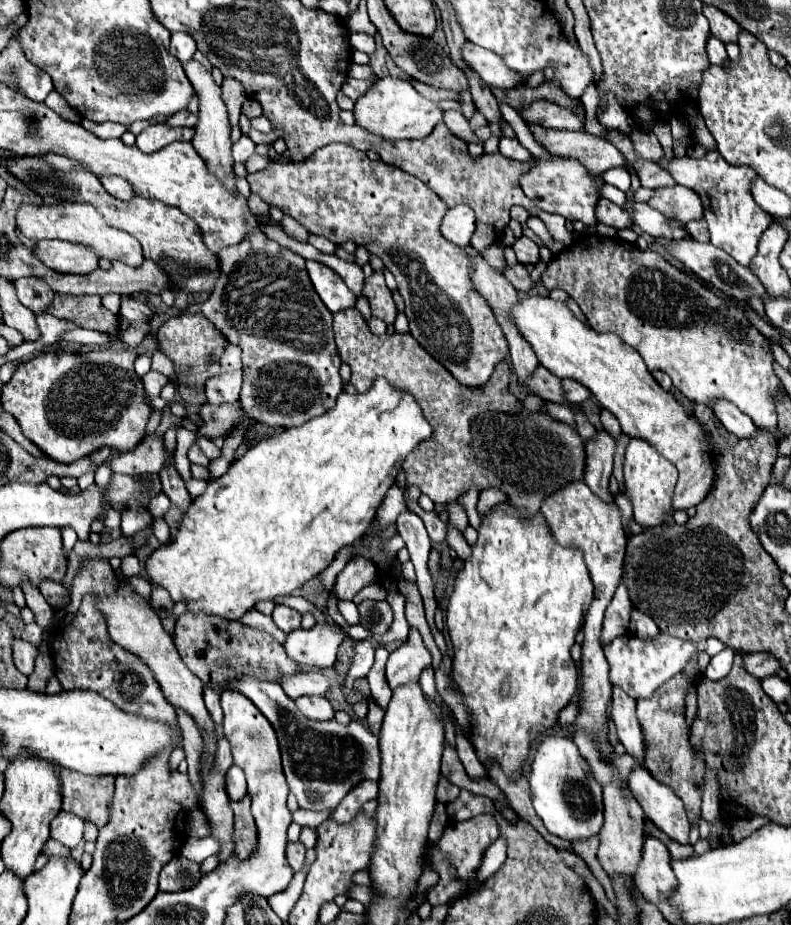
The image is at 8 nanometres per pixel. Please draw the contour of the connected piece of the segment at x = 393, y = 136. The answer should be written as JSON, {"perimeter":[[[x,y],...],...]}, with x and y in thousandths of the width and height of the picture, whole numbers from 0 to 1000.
{"perimeter":[[[482,84],[477,86],[461,104],[456,104],[449,110],[449,128],[451,134],[459,136],[466,143],[474,143],[489,151],[504,151],[504,149],[537,149],[545,145],[550,134],[560,132],[560,119],[552,110],[540,108],[532,104],[517,89],[502,86],[502,84]]]}

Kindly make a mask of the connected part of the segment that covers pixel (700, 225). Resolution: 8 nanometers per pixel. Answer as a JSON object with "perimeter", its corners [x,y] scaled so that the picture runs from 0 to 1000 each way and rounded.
{"perimeter":[[[886,236],[886,238],[874,238],[871,242],[869,242],[869,249],[871,249],[871,253],[874,253],[874,257],[879,257],[879,259],[884,259],[884,262],[896,262],[896,255],[894,255],[894,240]]]}

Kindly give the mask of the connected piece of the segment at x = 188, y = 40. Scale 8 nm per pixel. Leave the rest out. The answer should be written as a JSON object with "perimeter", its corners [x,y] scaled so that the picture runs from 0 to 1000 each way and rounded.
{"perimeter":[[[219,35],[216,37],[216,58],[224,61],[229,67],[236,67],[249,56],[249,48],[241,37],[236,35]]]}

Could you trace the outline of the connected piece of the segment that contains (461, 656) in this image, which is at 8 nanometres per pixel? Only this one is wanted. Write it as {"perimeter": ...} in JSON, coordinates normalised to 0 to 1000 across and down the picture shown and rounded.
{"perimeter":[[[628,547],[608,556],[608,569],[606,569],[606,584],[603,588],[595,590],[595,603],[588,608],[588,612],[580,616],[575,625],[575,636],[568,644],[568,655],[565,655],[565,679],[568,688],[573,694],[573,735],[580,739],[580,746],[588,752],[588,759],[598,772],[598,804],[606,817],[626,817],[628,824],[636,828],[636,835],[643,841],[654,841],[659,835],[659,826],[664,824],[669,815],[671,802],[689,794],[694,787],[704,783],[707,770],[722,759],[722,755],[729,750],[729,735],[732,735],[732,724],[729,718],[722,711],[722,698],[727,696],[727,688],[737,677],[737,666],[740,659],[745,657],[750,649],[750,631],[747,623],[742,618],[742,612],[737,610],[737,597],[732,592],[712,592],[697,584],[697,575],[692,575],[692,566],[686,566],[686,558],[679,556],[666,556],[661,551],[654,551],[651,547],[641,547],[641,551],[631,551]]]}

